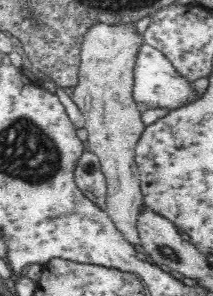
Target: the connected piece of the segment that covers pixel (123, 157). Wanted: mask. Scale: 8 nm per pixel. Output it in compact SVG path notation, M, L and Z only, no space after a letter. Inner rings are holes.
M98 23L89 27L82 39L80 47L79 80L74 86L73 101L77 104L86 120L85 129L88 131L87 145L90 152L94 153L100 161L101 172L105 175L107 189L105 191L105 211L111 217L118 232L132 247L143 247L144 242L140 238L139 219L145 206L144 194L140 187L140 174L135 157L135 147L145 130L141 121L141 113L137 107L133 94L133 69L137 58L139 45L145 42L144 34L136 33L136 24L132 25L106 25Z

